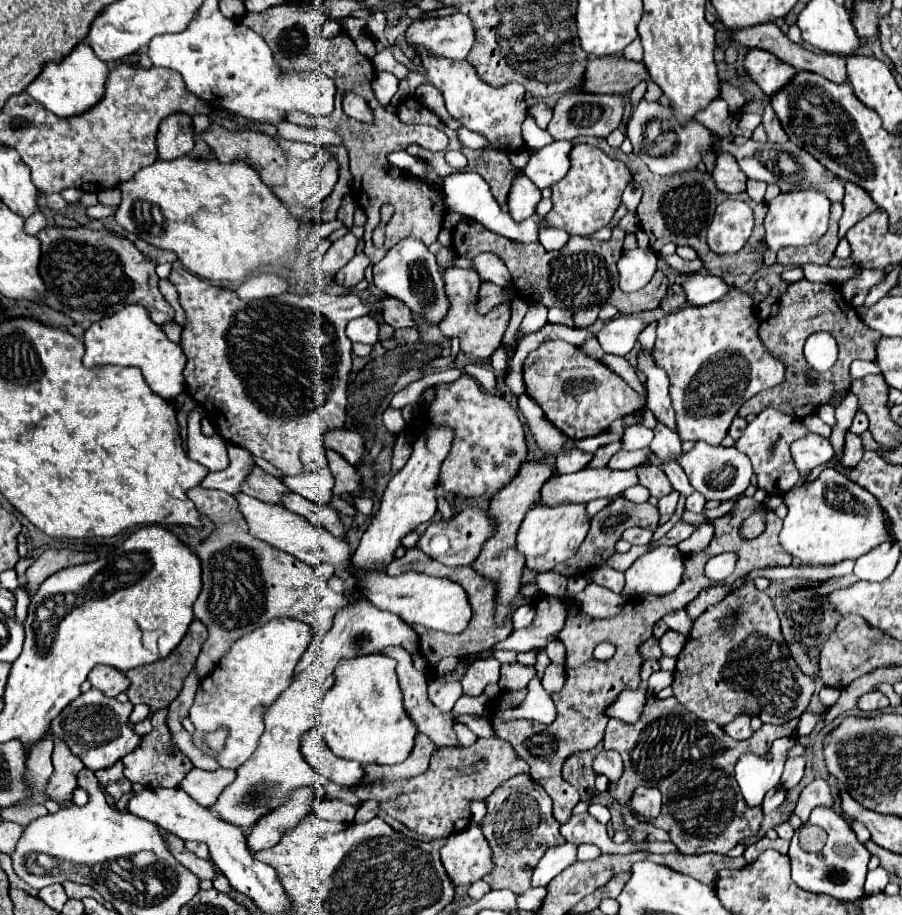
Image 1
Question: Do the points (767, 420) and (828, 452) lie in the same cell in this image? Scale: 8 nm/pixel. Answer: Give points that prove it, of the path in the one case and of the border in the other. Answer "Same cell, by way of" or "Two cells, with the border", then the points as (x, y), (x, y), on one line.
Two cells, with the border (801, 480), (799, 471), (796, 469), (790, 453), (790, 445), (796, 439), (807, 435), (809, 432)

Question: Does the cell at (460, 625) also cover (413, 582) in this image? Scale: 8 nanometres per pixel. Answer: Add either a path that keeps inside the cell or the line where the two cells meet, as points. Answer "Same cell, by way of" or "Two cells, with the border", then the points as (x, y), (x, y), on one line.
Same cell, by way of (431, 608)

